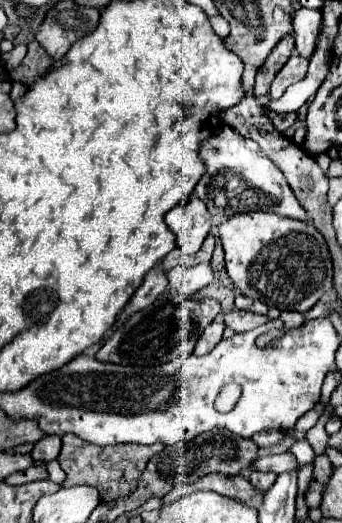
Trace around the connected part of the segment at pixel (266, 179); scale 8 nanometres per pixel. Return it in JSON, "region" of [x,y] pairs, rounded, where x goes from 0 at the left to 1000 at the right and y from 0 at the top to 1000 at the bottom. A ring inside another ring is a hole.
{"region":[[[649,241],[649,249],[632,260],[620,260],[596,279],[591,302],[602,310],[602,333],[573,352],[567,371],[602,390],[620,413],[667,417],[690,405],[708,409],[766,398],[778,405],[795,402],[836,417],[860,417],[883,424],[906,421],[889,398],[877,394],[877,386],[865,386],[865,375],[842,356],[830,333],[772,294],[749,294],[725,287],[713,279],[713,264],[678,245]],[[637,310],[655,310],[655,321],[637,321]]]}

